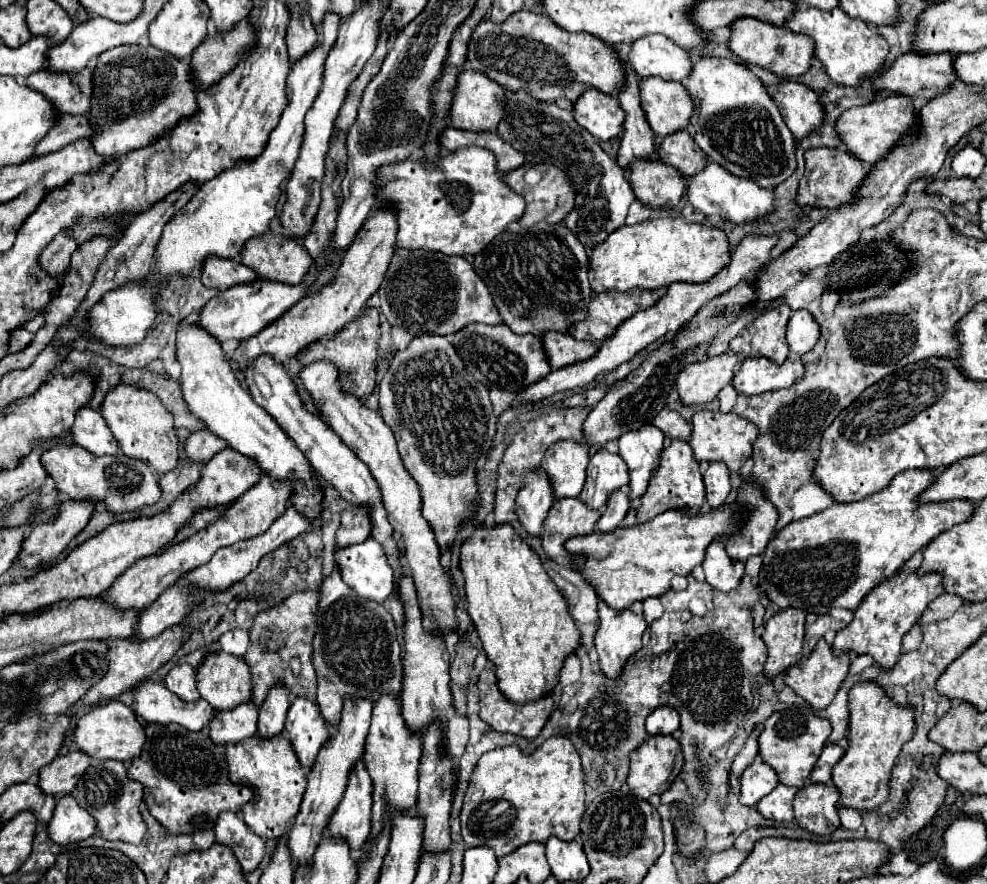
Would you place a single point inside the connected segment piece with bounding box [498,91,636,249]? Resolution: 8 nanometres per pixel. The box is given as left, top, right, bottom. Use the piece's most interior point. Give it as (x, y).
(543, 133)

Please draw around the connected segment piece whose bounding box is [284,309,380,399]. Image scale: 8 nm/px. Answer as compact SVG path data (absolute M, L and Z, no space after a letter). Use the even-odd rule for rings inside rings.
M370 309L364 317L360 317L354 323L348 323L342 327L342 331L338 331L332 337L322 337L322 341L316 341L312 347L308 347L306 351L298 353L294 359L290 359L290 363L284 365L284 369L288 371L290 377L296 379L298 371L312 361L332 361L338 365L340 369L340 379L342 379L342 387L346 393L356 395L358 399L370 395L374 391L374 379L376 379L376 347L378 347L378 339L380 339L380 321L378 321L378 309Z

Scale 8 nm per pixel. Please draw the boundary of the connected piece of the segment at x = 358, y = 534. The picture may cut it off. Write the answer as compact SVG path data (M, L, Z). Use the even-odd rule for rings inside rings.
M350 505L342 511L342 525L336 533L336 549L362 543L372 533L370 509L366 505Z

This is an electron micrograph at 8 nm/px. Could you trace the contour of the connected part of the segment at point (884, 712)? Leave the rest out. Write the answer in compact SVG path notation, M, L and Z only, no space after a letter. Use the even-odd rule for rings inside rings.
M856 683L848 693L850 731L848 749L832 771L832 783L840 791L838 807L870 811L888 799L888 783L892 765L902 745L914 735L914 713L904 705L896 705L876 683Z

